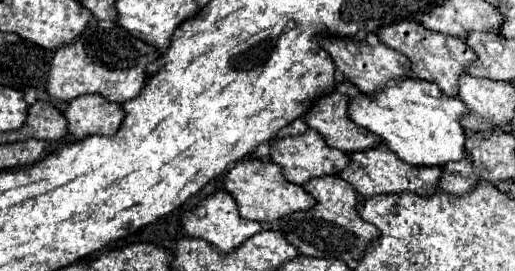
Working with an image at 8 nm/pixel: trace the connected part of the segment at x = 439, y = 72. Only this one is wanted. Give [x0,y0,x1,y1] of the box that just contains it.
[376,18,476,96]

